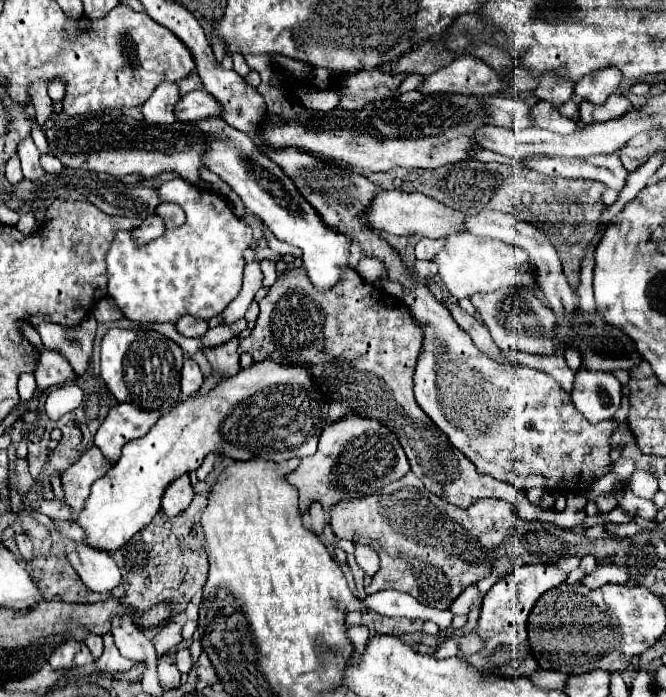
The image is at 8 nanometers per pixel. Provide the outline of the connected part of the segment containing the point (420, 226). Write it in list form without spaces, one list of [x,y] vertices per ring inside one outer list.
[[[380,192],[376,194],[368,214],[368,224],[374,232],[388,232],[388,234],[400,234],[400,236],[426,236],[426,238],[448,238],[458,232],[466,232],[464,228],[464,214],[456,212],[424,194],[408,194],[408,192]]]

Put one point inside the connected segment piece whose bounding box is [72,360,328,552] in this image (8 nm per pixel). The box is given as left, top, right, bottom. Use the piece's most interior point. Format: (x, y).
(270, 410)

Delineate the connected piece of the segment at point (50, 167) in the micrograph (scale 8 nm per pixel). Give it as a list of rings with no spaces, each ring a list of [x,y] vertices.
[[[42,154],[42,158],[40,158],[40,166],[44,168],[44,172],[48,172],[48,174],[58,174],[58,172],[62,172],[62,162],[56,158],[56,156],[52,156],[52,154]]]

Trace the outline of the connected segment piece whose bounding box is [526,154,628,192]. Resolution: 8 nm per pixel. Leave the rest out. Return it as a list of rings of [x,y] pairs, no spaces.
[[[598,154],[588,158],[536,156],[526,160],[526,164],[530,170],[542,172],[548,176],[598,180],[616,192],[620,192],[626,186],[626,176],[628,176],[628,170],[624,168],[618,154]]]

